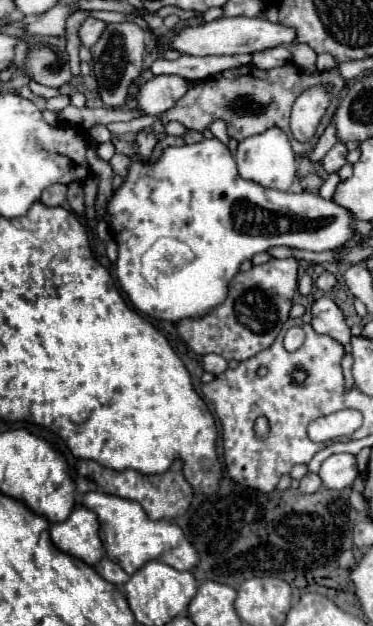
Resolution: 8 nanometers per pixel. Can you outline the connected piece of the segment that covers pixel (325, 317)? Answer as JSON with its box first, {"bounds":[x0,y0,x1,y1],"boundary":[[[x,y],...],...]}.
{"bounds":[312,296,350,346],"boundary":[[[322,296],[312,304],[312,328],[318,334],[326,334],[340,342],[342,346],[350,342],[350,328],[344,322],[342,310],[334,304],[332,298]]]}

